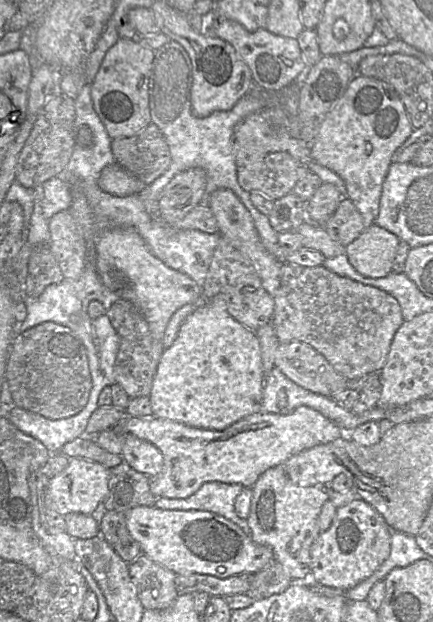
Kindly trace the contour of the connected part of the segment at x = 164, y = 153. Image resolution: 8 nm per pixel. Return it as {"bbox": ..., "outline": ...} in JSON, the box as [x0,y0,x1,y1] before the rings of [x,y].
{"bbox":[110,123,171,185],"outline":[[[153,123],[137,135],[111,139],[110,147],[115,162],[145,185],[161,176],[171,163],[169,146]]]}

